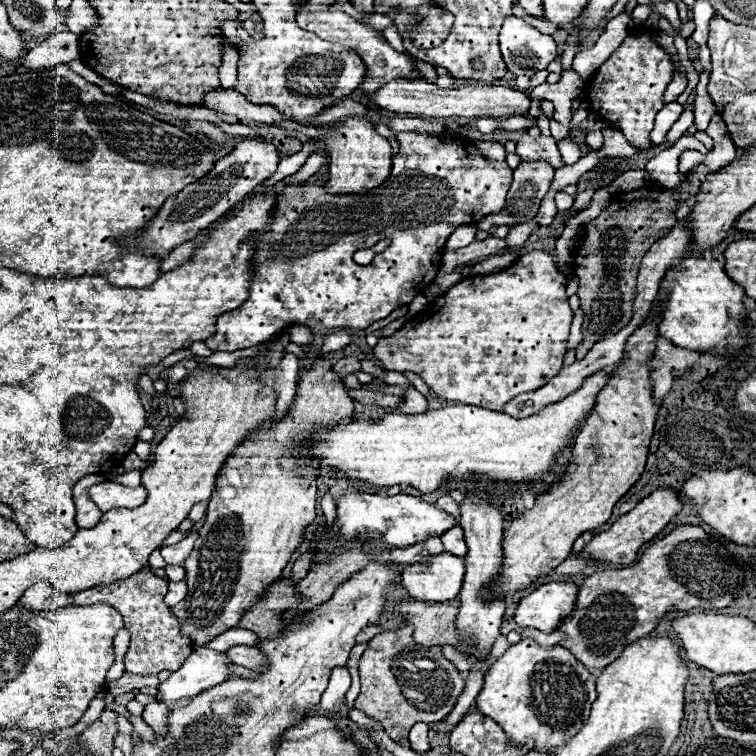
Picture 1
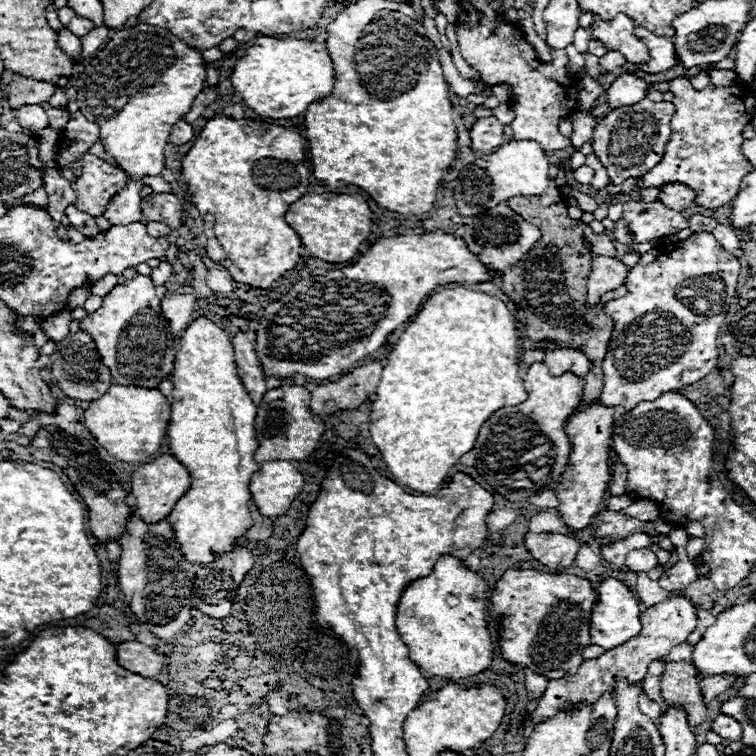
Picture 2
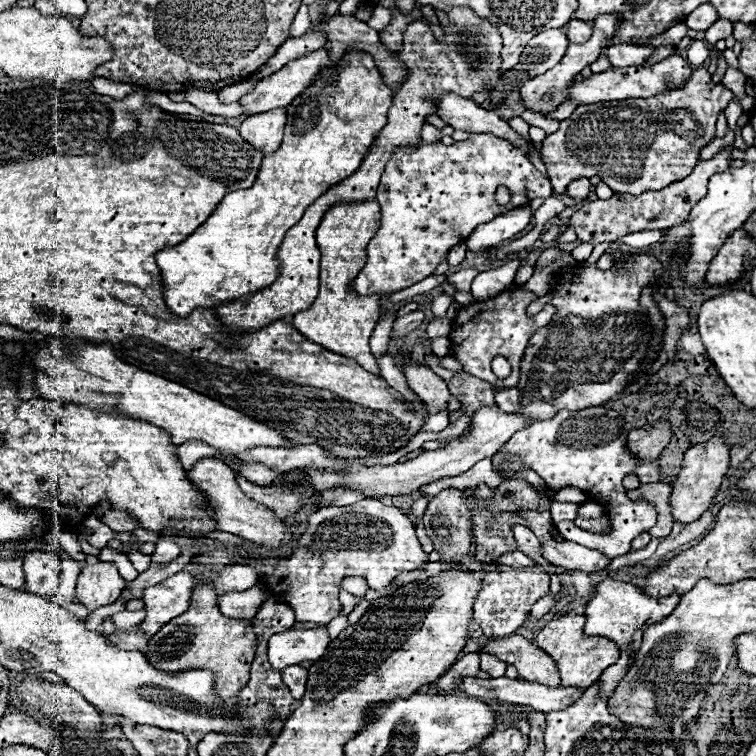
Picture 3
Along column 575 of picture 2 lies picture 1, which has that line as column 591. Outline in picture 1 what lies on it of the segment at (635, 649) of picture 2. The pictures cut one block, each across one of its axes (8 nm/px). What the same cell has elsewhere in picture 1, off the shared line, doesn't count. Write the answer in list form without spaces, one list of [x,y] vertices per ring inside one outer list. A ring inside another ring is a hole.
[[[522,640],[518,644],[512,644],[484,674],[482,690],[476,698],[476,708],[480,714],[492,718],[502,730],[506,732],[508,746],[522,748],[526,740],[534,740],[532,750],[538,752],[552,752],[560,746],[564,746],[572,734],[580,730],[580,724],[588,720],[590,706],[596,700],[596,676],[588,672],[584,664],[580,664],[566,648],[554,646],[554,648],[542,648],[534,640]]]

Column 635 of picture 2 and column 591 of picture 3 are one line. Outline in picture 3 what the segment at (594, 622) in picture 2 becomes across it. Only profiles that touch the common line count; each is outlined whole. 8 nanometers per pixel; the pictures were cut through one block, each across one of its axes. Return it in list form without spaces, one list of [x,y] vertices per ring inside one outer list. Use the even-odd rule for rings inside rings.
[[[606,578],[596,584],[596,592],[584,606],[584,616],[586,616],[584,634],[586,636],[604,636],[620,648],[618,662],[612,664],[610,668],[606,668],[604,676],[600,678],[600,698],[602,700],[610,698],[612,688],[616,688],[616,682],[620,682],[620,678],[632,666],[634,652],[636,652],[636,648],[640,648],[644,628],[648,624],[662,622],[668,614],[672,614],[672,610],[678,606],[678,602],[680,602],[678,594],[672,594],[666,598],[652,598],[652,596],[646,596],[640,588],[626,584],[626,582],[618,582],[614,578]]]

